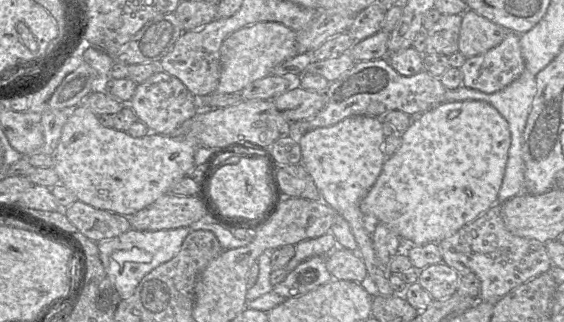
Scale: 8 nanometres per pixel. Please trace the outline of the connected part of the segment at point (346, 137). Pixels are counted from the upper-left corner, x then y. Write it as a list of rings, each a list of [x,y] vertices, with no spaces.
[[[350,116],[335,125],[306,132],[300,137],[299,144],[302,164],[313,178],[320,199],[349,224],[358,245],[357,252],[379,294],[393,296],[393,289],[389,283],[390,269],[387,269],[376,257],[371,234],[365,227],[364,215],[360,210],[362,200],[375,184],[388,158],[382,152],[382,143],[385,139],[382,123],[382,118],[374,116]]]

